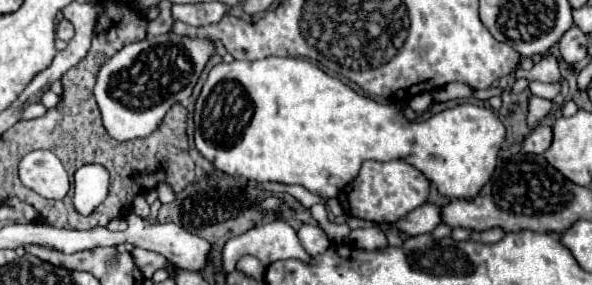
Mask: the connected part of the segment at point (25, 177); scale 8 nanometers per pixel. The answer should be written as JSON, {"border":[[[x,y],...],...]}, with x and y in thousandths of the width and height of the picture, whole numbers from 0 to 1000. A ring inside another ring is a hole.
{"border":[[[74,530],[68,558],[61,558],[57,600],[41,600],[34,607],[34,635],[61,670],[71,691],[81,698],[108,698],[118,656],[115,607],[101,558],[88,530]]]}

